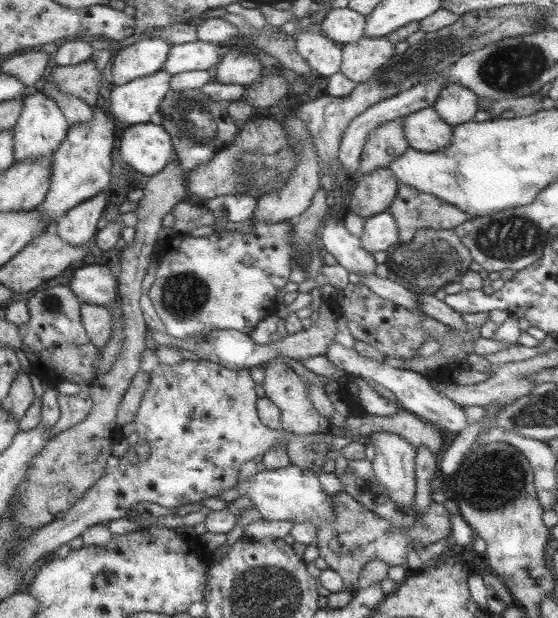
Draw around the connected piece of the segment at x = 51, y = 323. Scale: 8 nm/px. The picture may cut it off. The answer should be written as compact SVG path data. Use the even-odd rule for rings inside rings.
M52 285L30 293L27 298L29 320L18 326L22 350L30 360L32 373L47 380L51 386L60 382L88 385L96 378L96 370L102 359L98 349L86 333L80 314L81 302L65 285Z

